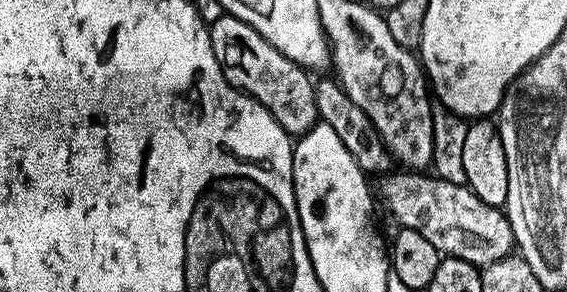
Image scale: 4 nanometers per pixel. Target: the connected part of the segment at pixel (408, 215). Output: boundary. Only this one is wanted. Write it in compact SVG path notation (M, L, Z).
M386 173L381 176L382 184L376 191L382 194L380 203L390 210L392 218L398 222L399 228L407 227L416 229L416 233L424 233L427 241L432 241L436 249L446 257L451 259L463 259L473 263L475 267L481 269L489 263L495 263L506 258L515 250L514 234L510 228L510 223L506 219L505 210L485 204L466 185L444 181L433 173L402 173L406 175L390 175Z

